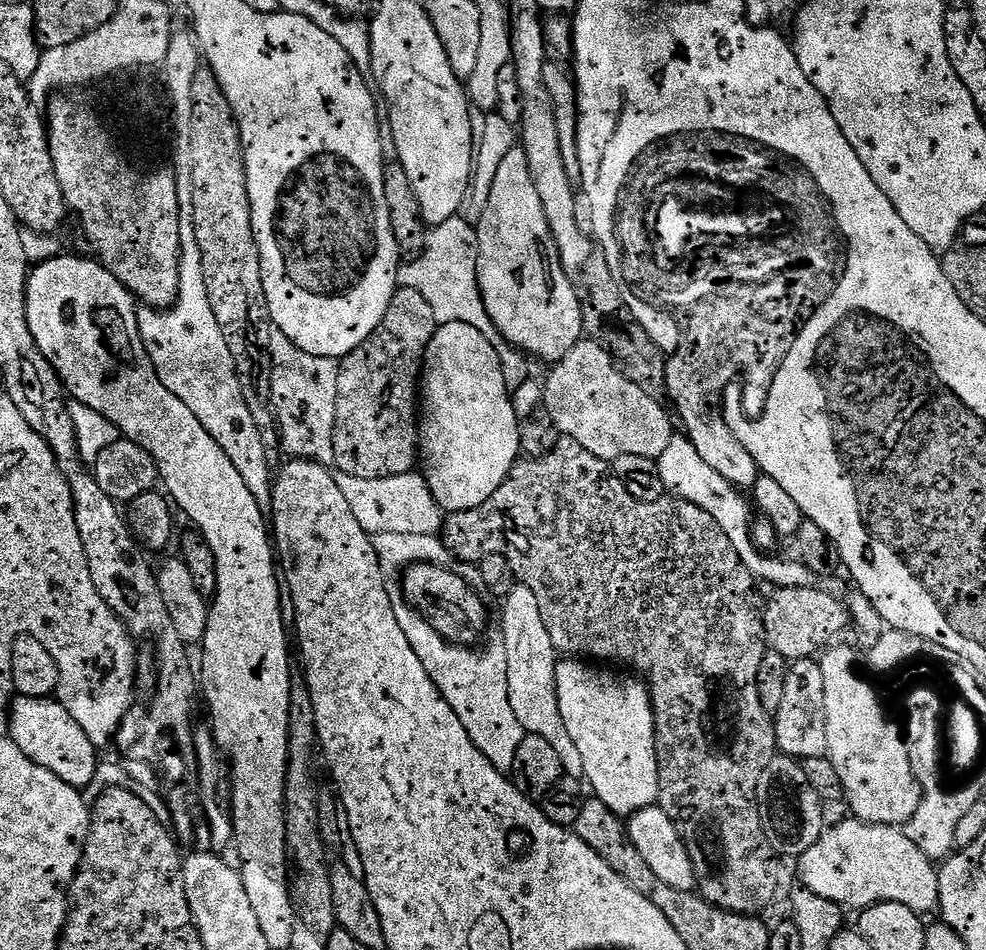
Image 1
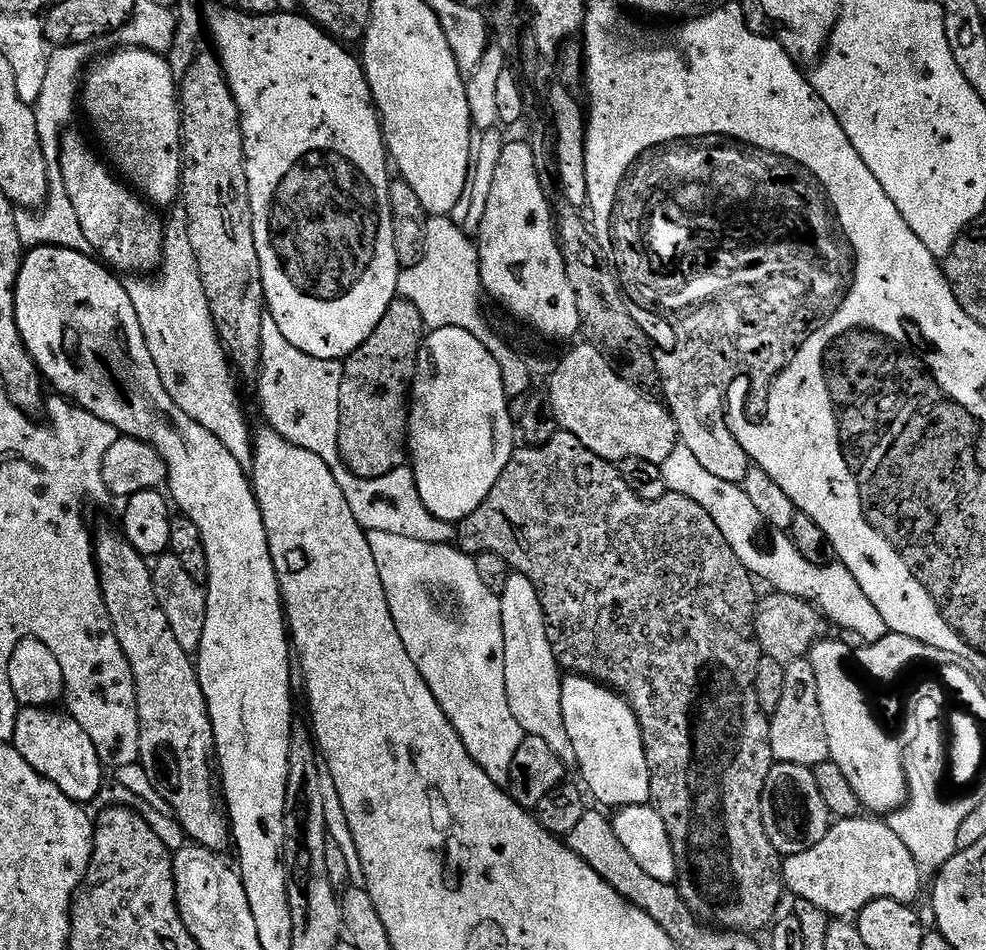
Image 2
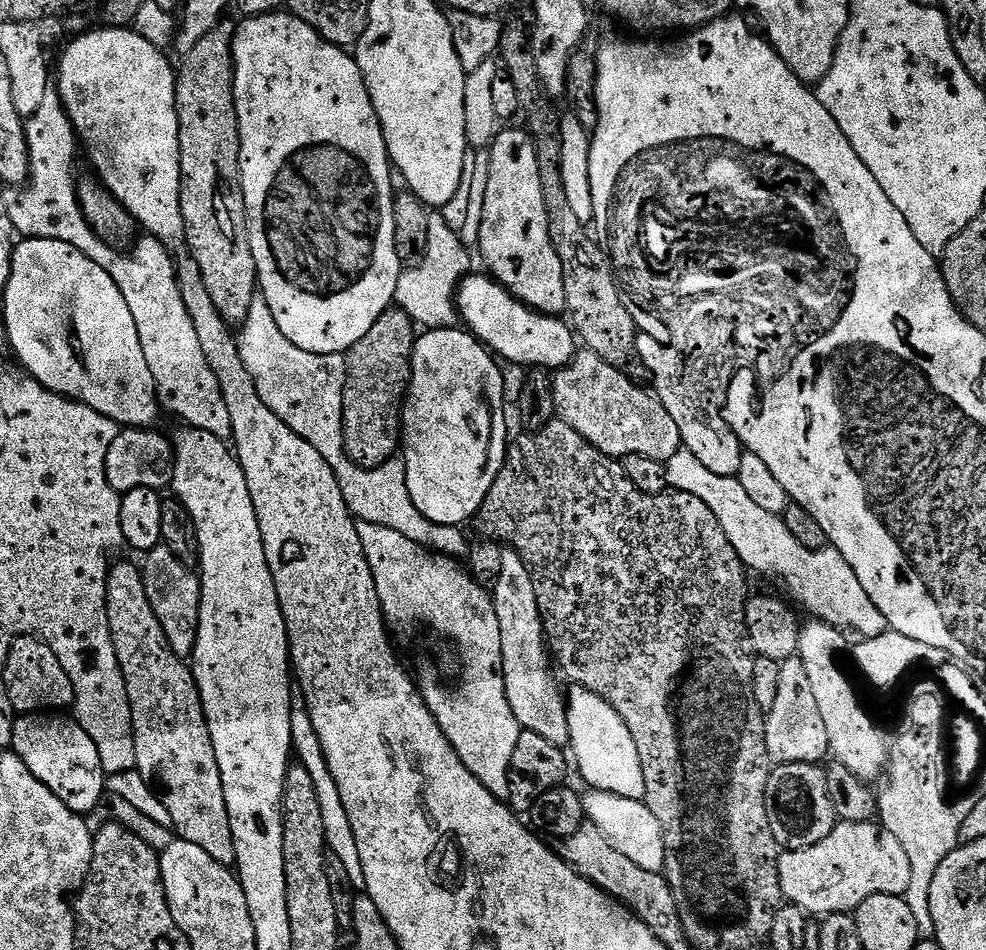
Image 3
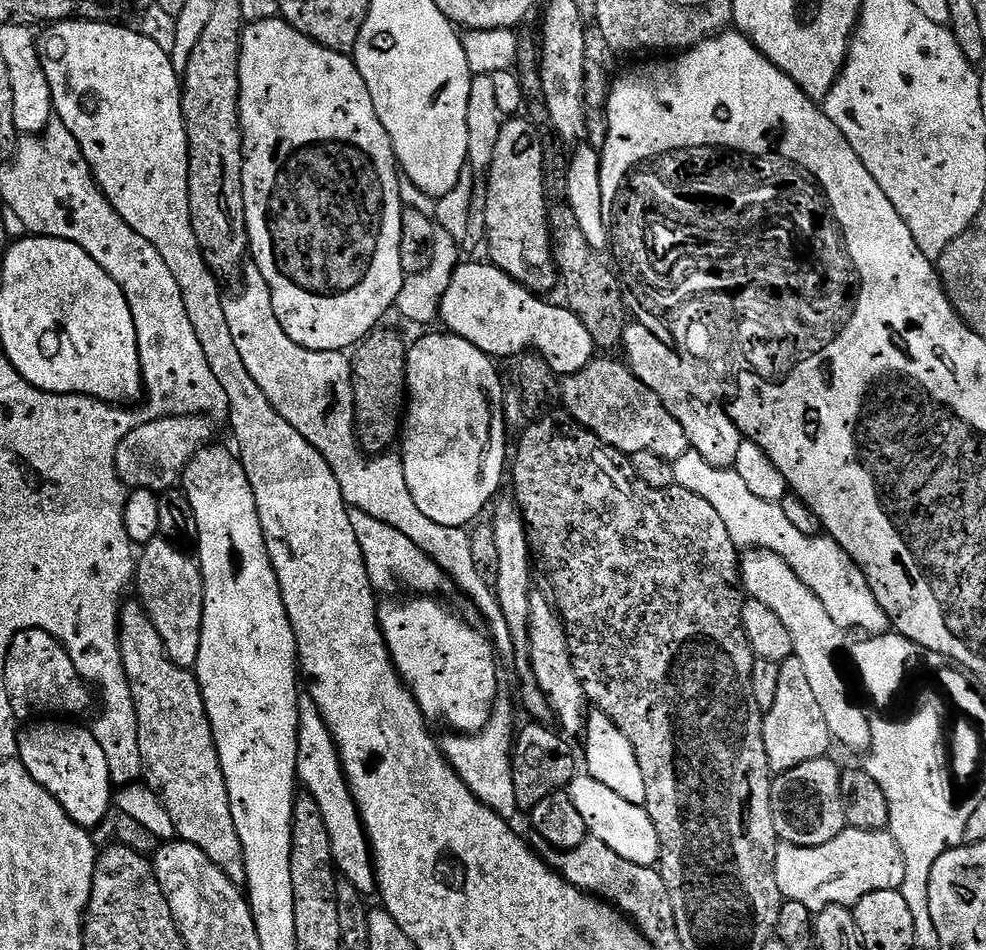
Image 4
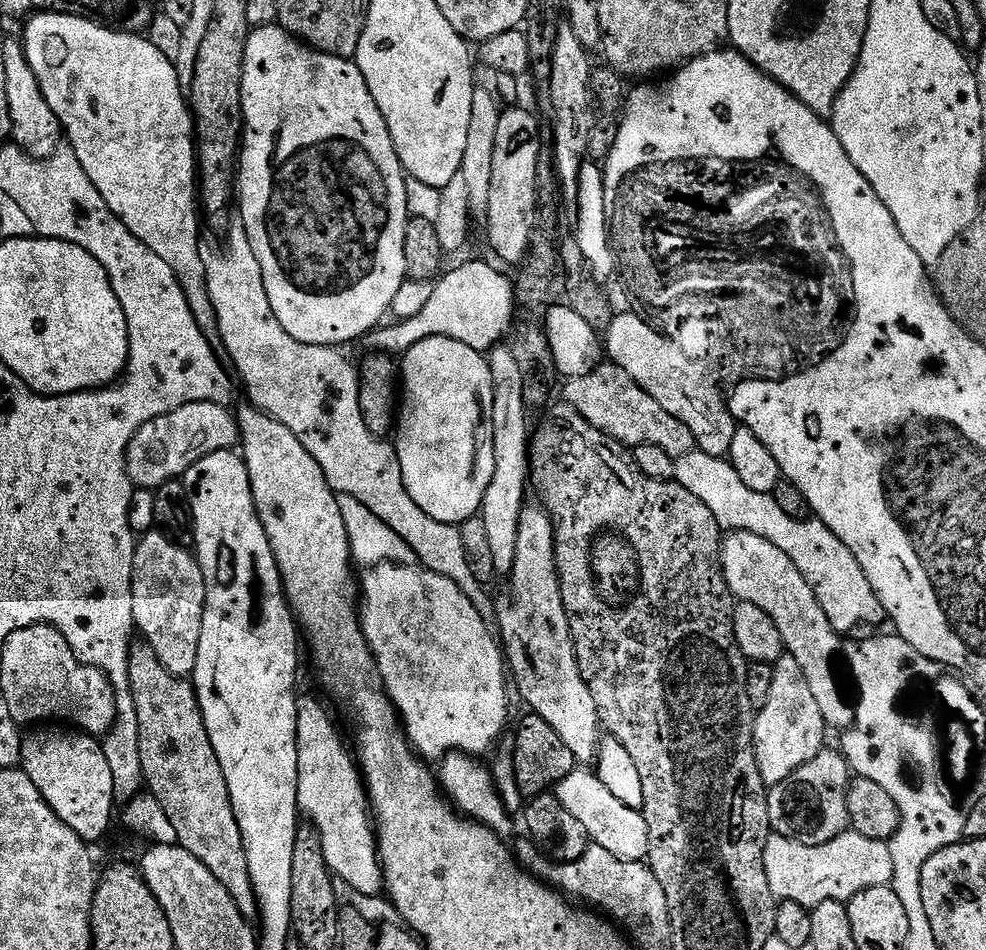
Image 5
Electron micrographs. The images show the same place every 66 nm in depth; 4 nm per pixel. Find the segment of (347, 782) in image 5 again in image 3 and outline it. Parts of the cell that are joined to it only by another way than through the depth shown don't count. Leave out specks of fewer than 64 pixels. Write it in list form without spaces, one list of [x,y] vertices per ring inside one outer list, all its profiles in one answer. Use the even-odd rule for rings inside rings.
[[[296,682],[292,686],[292,747],[295,759],[310,772],[314,778],[315,789],[318,790],[319,805],[322,806],[322,819],[325,827],[325,842],[343,861],[352,884],[357,890],[365,889],[365,874],[362,873],[362,862],[358,855],[358,846],[354,842],[354,830],[350,830],[350,818],[346,818],[346,806],[342,806],[342,794],[338,794],[338,786],[334,782],[334,774],[330,774],[330,766],[326,766],[326,754],[322,750],[322,742],[318,738],[318,730],[314,730],[314,722],[310,722],[310,710],[306,706],[306,694],[302,694],[302,686]]]

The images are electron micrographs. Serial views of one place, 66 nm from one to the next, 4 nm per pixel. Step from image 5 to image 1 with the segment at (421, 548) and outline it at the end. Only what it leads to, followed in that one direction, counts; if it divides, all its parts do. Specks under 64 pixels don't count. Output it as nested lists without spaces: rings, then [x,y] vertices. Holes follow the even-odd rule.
[[[269,327],[272,356],[272,407],[276,410],[276,423],[280,429],[280,442],[289,457],[313,460],[325,468],[336,468],[334,458],[334,422],[338,398],[340,365],[330,358],[306,354],[282,330]],[[413,470],[395,476],[369,482],[366,478],[354,478],[342,471],[335,473],[342,494],[346,494],[346,502],[350,502],[350,510],[354,510],[354,518],[358,518],[358,526],[372,536],[378,534],[430,534],[437,535],[443,529],[446,519],[444,509],[434,502],[434,494],[430,494],[428,483],[419,471]]]

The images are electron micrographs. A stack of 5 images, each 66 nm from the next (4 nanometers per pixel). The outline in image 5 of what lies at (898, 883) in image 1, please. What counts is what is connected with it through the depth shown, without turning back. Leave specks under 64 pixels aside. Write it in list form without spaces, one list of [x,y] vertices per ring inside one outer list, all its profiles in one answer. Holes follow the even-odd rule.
[[[851,830],[822,846],[806,846],[785,836],[769,835],[764,851],[764,865],[766,866],[766,882],[770,882],[770,890],[777,901],[798,902],[809,910],[827,900],[847,902],[854,899],[862,890],[889,887],[894,878],[894,862],[890,859],[887,843],[874,838],[862,838],[862,834]]]

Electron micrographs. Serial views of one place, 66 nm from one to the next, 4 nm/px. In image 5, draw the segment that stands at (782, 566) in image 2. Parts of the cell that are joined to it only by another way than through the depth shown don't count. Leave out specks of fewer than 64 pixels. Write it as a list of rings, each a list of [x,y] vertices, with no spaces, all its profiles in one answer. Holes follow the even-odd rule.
[[[699,450],[687,452],[686,455],[677,459],[675,483],[690,490],[690,494],[694,494],[694,498],[706,502],[706,506],[710,506],[710,514],[714,514],[721,529],[727,530],[729,533],[756,534],[758,538],[766,538],[766,542],[778,546],[778,550],[782,550],[782,554],[786,554],[790,558],[790,562],[794,562],[794,566],[798,566],[798,570],[814,590],[826,618],[830,618],[830,626],[834,626],[836,632],[850,634],[860,624],[876,626],[879,620],[885,619],[884,607],[874,586],[870,586],[870,578],[866,576],[862,566],[858,566],[858,558],[854,558],[854,554],[850,554],[848,547],[821,520],[815,518],[792,520],[790,514],[786,514],[778,507],[775,495],[758,494],[758,490],[750,490],[750,486],[746,486],[746,482],[742,482],[742,478],[738,478],[738,470],[734,470],[734,466],[727,459],[711,456]]]

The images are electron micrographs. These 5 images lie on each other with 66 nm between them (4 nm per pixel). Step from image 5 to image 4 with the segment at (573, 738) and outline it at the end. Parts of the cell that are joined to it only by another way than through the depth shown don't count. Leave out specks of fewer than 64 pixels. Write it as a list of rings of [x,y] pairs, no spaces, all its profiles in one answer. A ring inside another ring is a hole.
[[[539,590],[530,595],[530,618],[528,619],[528,664],[532,667],[531,679],[548,699],[551,715],[556,716],[559,731],[565,737],[579,737],[586,728],[586,697],[574,674],[572,659],[568,654],[568,639],[564,634],[564,623],[556,611],[553,601]]]

